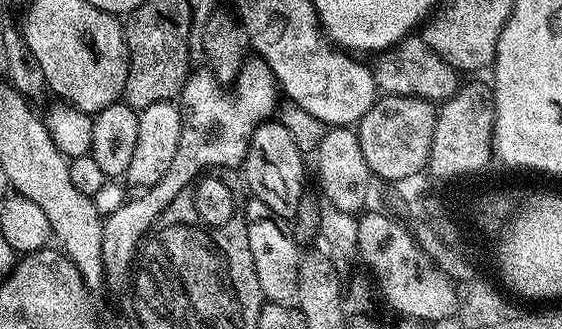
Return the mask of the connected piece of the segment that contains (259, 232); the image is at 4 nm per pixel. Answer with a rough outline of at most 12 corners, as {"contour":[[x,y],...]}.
{"contour":[[266,202],[245,203],[265,301],[292,304],[301,245]]}

